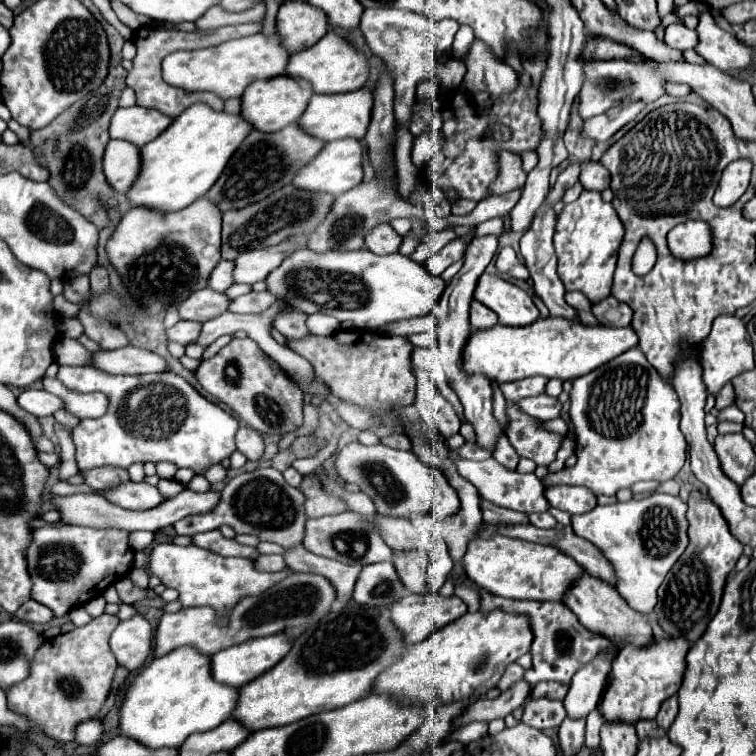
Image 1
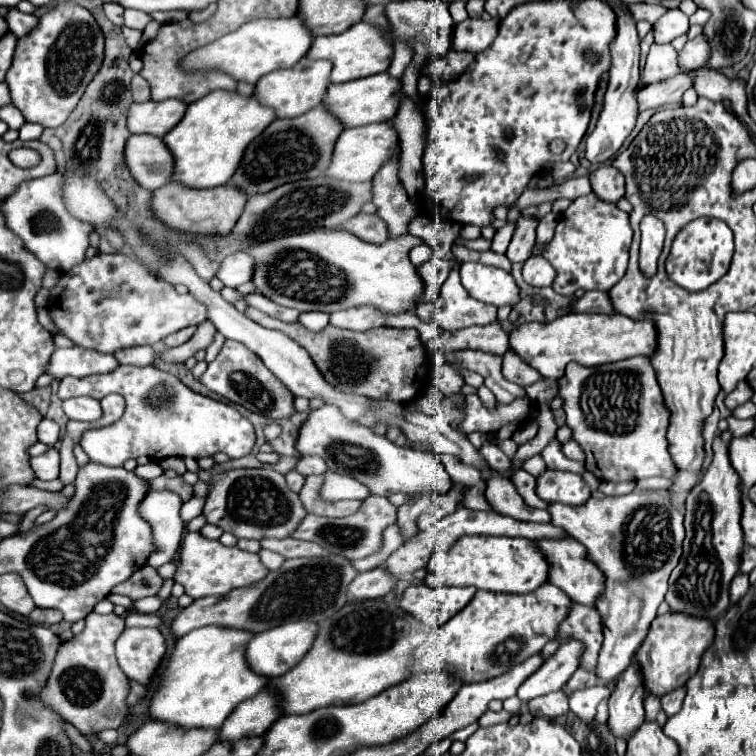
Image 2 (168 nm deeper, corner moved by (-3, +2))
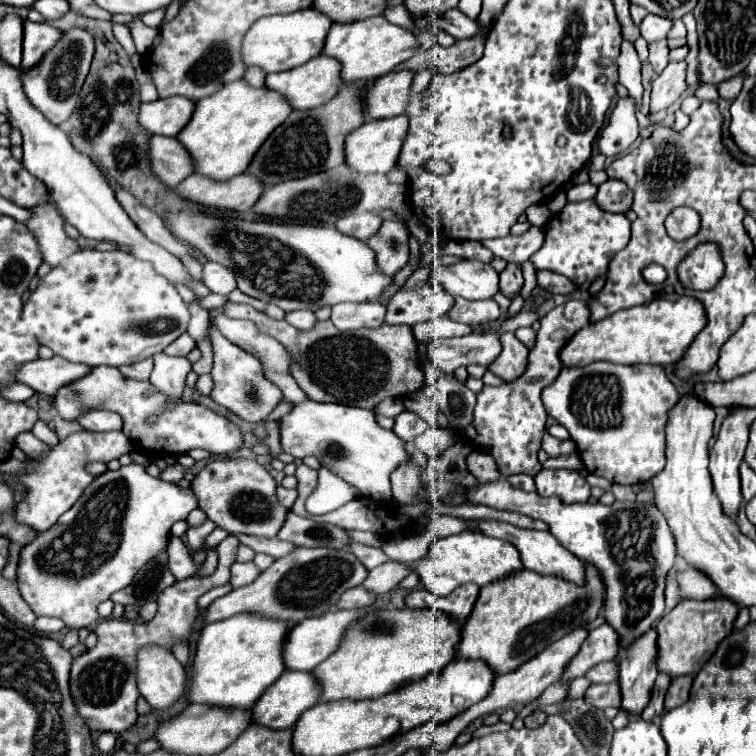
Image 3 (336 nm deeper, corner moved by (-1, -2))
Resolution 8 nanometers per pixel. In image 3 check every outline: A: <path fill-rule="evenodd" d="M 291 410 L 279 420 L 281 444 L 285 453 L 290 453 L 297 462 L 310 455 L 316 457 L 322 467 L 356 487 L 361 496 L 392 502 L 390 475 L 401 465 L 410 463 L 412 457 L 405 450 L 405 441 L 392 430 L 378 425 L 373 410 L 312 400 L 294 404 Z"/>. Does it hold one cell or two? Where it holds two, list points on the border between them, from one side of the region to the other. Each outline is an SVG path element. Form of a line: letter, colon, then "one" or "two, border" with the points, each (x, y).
A: one

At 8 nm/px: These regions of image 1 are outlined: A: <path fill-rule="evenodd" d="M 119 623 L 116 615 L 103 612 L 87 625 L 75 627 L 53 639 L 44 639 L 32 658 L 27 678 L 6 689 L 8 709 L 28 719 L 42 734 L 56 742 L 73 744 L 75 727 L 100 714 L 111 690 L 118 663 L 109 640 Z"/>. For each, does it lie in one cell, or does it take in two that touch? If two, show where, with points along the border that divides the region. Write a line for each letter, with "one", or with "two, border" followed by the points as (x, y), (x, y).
A: one

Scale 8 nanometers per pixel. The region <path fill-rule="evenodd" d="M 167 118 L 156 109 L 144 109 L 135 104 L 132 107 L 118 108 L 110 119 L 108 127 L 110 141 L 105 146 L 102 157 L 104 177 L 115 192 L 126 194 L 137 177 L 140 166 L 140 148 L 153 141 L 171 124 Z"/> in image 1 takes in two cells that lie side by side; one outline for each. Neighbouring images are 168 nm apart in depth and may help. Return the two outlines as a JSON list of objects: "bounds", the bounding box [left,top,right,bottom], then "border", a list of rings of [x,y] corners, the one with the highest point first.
[{"bounds":[109,104,171,147],"border":[[[135,104],[132,107],[118,108],[110,119],[109,137],[143,147],[153,141],[171,124],[167,118],[156,109],[144,109]]]},{"bounds":[102,139,140,194],"border":[[[110,139],[102,157],[103,173],[110,189],[126,194],[137,177],[139,166],[140,147],[127,141]]]}]

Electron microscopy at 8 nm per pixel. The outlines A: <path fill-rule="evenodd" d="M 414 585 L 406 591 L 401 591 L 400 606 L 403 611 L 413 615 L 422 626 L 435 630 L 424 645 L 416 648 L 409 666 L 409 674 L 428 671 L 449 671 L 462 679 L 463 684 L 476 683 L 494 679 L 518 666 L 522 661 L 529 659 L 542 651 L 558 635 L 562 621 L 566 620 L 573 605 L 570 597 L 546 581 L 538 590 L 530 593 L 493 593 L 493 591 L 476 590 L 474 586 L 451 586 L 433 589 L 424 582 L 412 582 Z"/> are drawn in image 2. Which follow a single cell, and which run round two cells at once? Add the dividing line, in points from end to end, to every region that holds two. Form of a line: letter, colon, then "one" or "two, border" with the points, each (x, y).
A: two, border (476, 590), (465, 606), (444, 624), (434, 629)

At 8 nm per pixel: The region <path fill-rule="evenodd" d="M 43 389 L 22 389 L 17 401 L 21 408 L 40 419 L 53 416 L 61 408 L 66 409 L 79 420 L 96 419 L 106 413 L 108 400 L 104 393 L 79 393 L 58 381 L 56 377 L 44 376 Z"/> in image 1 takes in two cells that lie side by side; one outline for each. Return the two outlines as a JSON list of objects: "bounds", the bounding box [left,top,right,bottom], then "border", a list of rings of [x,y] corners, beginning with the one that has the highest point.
[{"bounds":[42,376,108,420],"border":[[[44,376],[42,380],[43,390],[59,396],[60,400],[63,400],[64,409],[79,420],[99,418],[108,409],[108,400],[104,393],[79,393],[70,390],[61,381],[58,381],[57,376],[53,378]]]},{"bounds":[16,389,64,419],"border":[[[43,389],[22,390],[21,395],[16,398],[18,404],[28,413],[35,414],[35,417],[42,419],[53,416],[58,409],[64,408],[63,400],[60,400],[59,396],[52,395]]]}]

